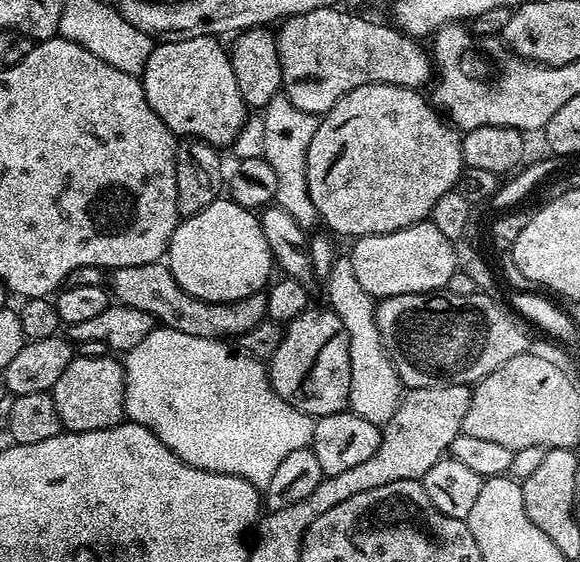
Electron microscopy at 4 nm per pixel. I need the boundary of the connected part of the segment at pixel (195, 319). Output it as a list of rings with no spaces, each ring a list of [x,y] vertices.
[[[163,260],[136,266],[122,266],[110,271],[109,290],[118,305],[141,308],[141,312],[149,312],[155,317],[159,326],[186,332],[189,336],[233,340],[241,334],[247,334],[251,328],[267,318],[266,293],[260,292],[232,302],[201,300],[185,292],[185,288],[177,284],[171,267]]]

